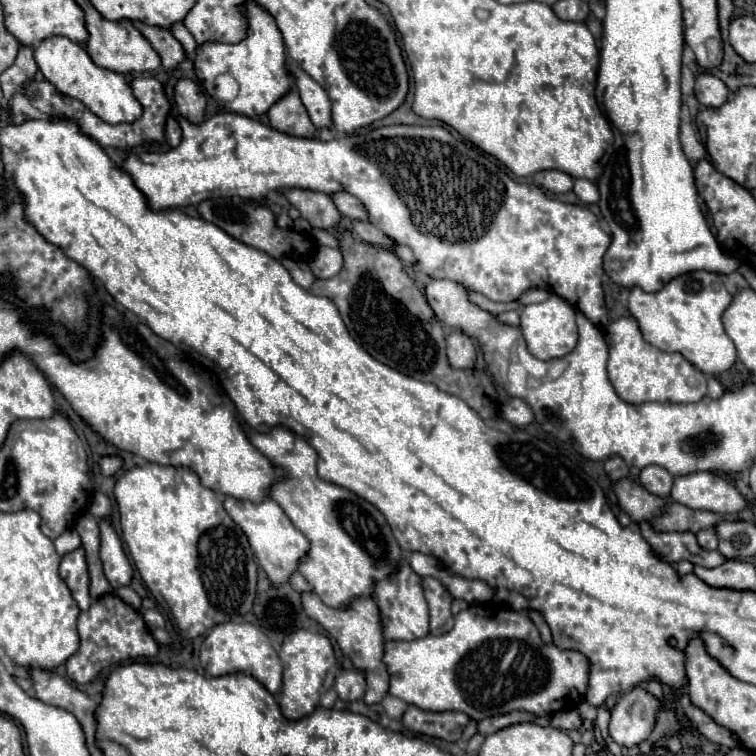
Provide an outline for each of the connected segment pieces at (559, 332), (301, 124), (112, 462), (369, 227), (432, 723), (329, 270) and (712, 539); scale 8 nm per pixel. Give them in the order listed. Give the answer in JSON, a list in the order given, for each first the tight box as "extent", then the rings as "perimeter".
[{"extent":[520,293,578,361],"perimeter":[[[554,293],[542,303],[532,303],[532,305],[522,307],[520,309],[520,331],[526,339],[528,351],[542,361],[564,357],[566,353],[570,353],[578,341],[578,329],[576,329],[574,317],[576,317],[574,307]]]},{"extent":[268,89,318,137],"perimeter":[[[292,89],[288,95],[284,95],[276,105],[268,111],[270,127],[288,133],[290,137],[316,137],[318,129],[308,117],[308,111],[298,95],[296,89]]]},{"extent":[100,457,122,477],"perimeter":[[[104,457],[104,459],[100,461],[100,469],[102,469],[102,475],[106,475],[106,477],[114,475],[114,473],[116,473],[120,467],[122,467],[122,461],[120,461],[118,457]]]},{"extent":[354,221,396,249],"perimeter":[[[354,221],[354,233],[358,239],[366,241],[366,243],[372,243],[372,245],[380,245],[380,247],[388,247],[388,249],[394,249],[396,241],[390,239],[388,235],[380,233],[380,229],[376,229],[372,223],[362,223],[362,221]]]},{"extent":[402,705,470,741],"perimeter":[[[410,705],[402,717],[408,731],[424,733],[430,737],[438,737],[444,741],[456,741],[460,739],[462,729],[468,725],[470,717],[464,713],[432,713],[422,711],[414,705]]]},{"extent":[310,247,342,277],"perimeter":[[[318,247],[314,253],[314,259],[310,261],[310,269],[316,277],[334,277],[342,269],[342,253],[338,249],[330,247]]]},{"extent":[696,529,718,549],"perimeter":[[[704,529],[704,531],[698,531],[696,533],[696,541],[702,549],[716,549],[718,547],[718,537],[712,529]]]}]

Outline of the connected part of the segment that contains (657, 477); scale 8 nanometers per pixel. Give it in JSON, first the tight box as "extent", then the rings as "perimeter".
{"extent":[640,465,674,499],"perimeter":[[[658,465],[644,467],[642,473],[640,473],[640,483],[642,483],[652,495],[658,495],[658,497],[662,497],[662,499],[668,499],[668,497],[670,497],[672,481],[674,481],[674,477],[672,477],[664,467],[658,467]]]}

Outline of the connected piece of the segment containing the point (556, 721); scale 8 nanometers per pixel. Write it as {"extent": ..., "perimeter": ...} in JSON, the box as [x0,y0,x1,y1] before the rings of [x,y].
{"extent":[552,710,582,731],"perimeter":[[[577,710],[572,711],[558,711],[558,713],[554,713],[554,717],[552,717],[552,727],[556,727],[556,729],[568,729],[568,731],[576,731],[578,727],[582,725],[582,717],[580,717],[580,713]]]}

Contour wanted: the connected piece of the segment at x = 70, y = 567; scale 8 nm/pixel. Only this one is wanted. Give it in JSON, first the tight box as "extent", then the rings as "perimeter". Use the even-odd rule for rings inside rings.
{"extent":[60,549,92,611],"perimeter":[[[76,549],[68,555],[62,557],[60,563],[60,577],[66,581],[66,585],[70,587],[78,607],[84,611],[90,607],[92,599],[88,595],[88,563],[86,563],[86,555],[84,549]]]}

